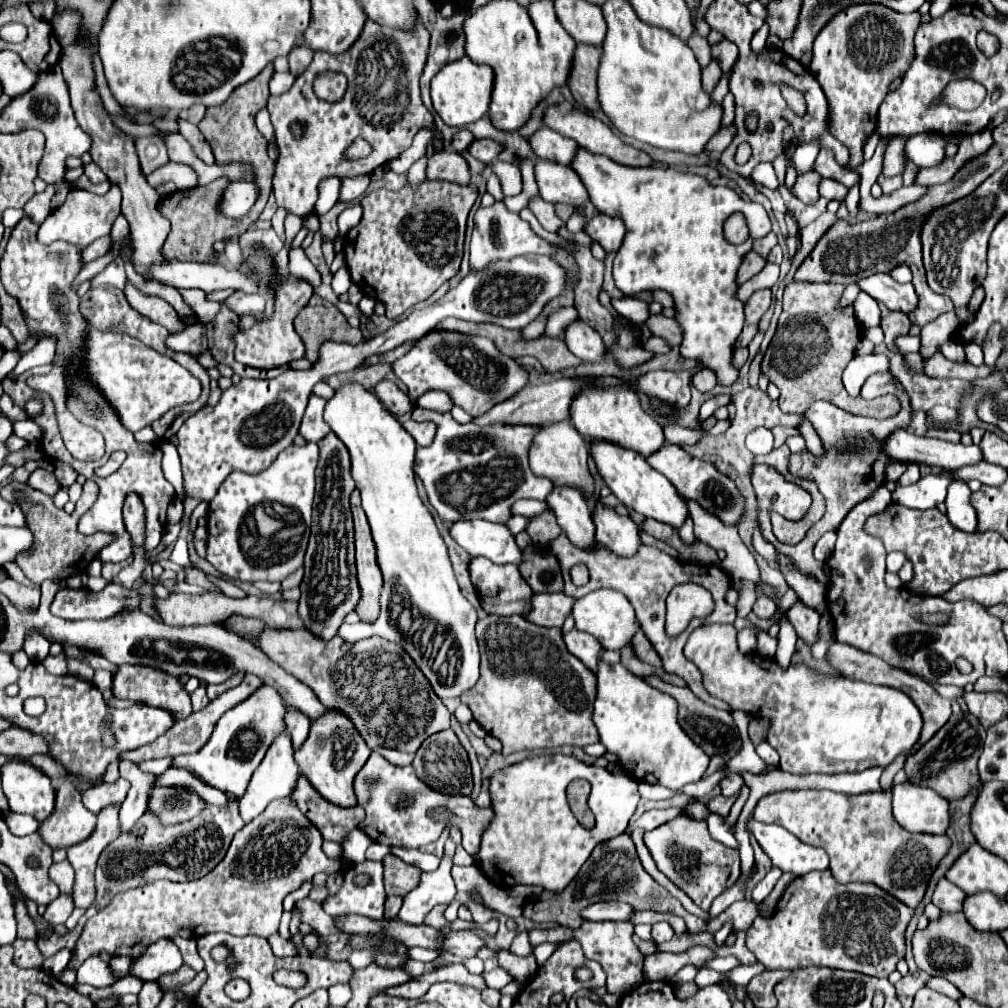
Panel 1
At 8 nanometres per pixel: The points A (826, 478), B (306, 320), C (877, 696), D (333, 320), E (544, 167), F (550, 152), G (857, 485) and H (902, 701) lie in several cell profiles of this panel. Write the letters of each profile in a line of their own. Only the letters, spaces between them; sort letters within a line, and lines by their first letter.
A G
B D
C H
E
F

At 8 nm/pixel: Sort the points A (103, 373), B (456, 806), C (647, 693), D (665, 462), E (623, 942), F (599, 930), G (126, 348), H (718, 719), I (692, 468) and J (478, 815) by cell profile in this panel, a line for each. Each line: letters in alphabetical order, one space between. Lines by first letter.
A G
B J
C
D I
E F
H

